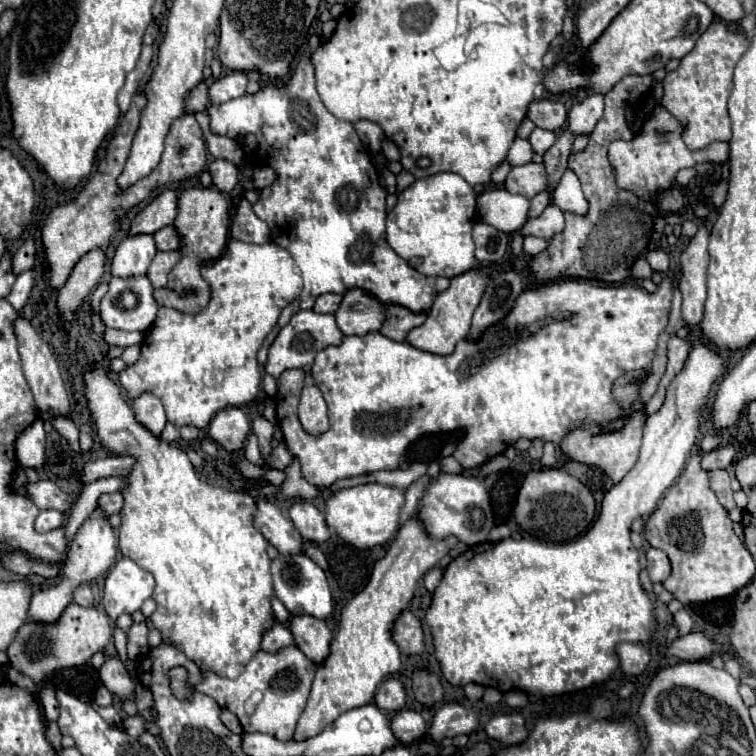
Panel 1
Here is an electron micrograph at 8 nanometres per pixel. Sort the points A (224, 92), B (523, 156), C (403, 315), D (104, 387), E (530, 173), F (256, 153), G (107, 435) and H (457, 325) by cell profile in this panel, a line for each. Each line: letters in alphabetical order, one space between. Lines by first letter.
A
B
C
D G
E
F
H

